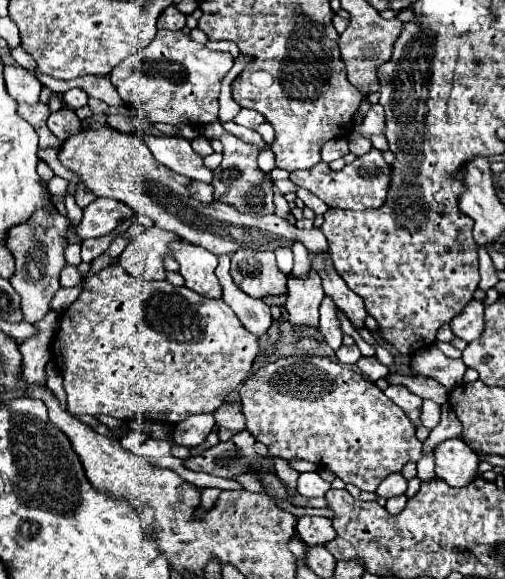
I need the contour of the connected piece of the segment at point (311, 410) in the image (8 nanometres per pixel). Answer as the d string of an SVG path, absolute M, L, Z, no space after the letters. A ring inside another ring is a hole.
M295 354L295 356L287 356L287 358L279 358L275 362L269 362L269 364L263 364L251 378L247 378L243 384L241 384L241 390L239 390L239 396L241 396L241 410L243 410L243 416L245 416L245 428L259 440L267 446L267 450L277 456L277 458L283 458L283 460L309 460L309 462L315 462L319 466L327 466L331 472L335 472L335 476L339 476L345 484L355 484L355 486L363 486L367 480L369 480L369 488L361 488L365 492L375 492L377 486L389 476L389 474L395 474L395 472L401 472L401 468L407 464L407 462L417 462L421 458L421 448L423 448L423 442L419 442L415 438L415 428L411 424L411 420L407 420L405 412L395 406L377 386L375 382L369 382L365 380L359 372L347 368L347 366L341 366L337 362L331 362L329 358L323 358L323 356L317 356L317 354ZM307 422L315 422L309 432L307 432Z

